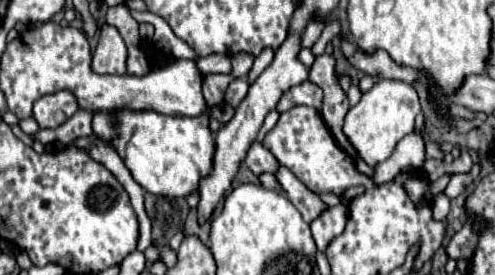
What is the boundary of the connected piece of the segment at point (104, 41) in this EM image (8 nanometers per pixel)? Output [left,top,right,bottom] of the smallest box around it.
[92,27,126,75]

